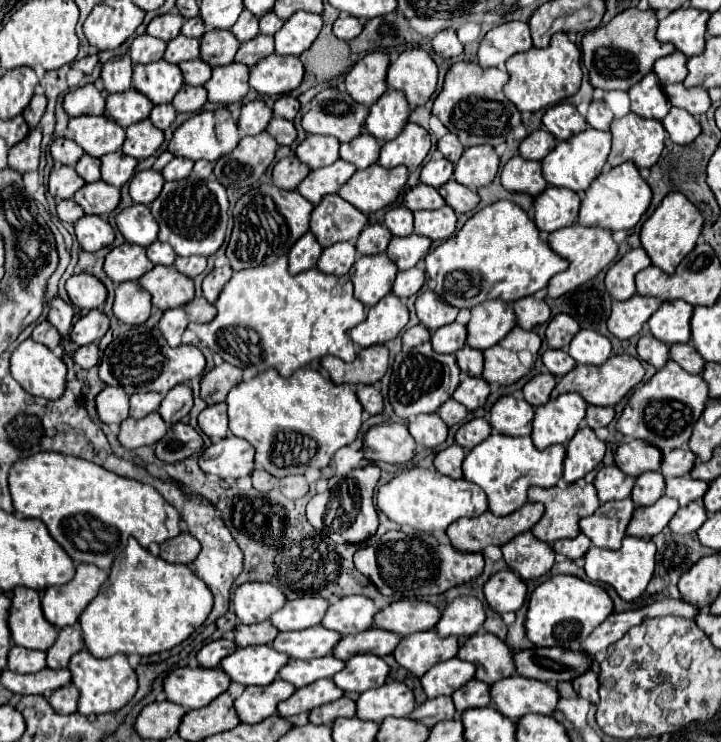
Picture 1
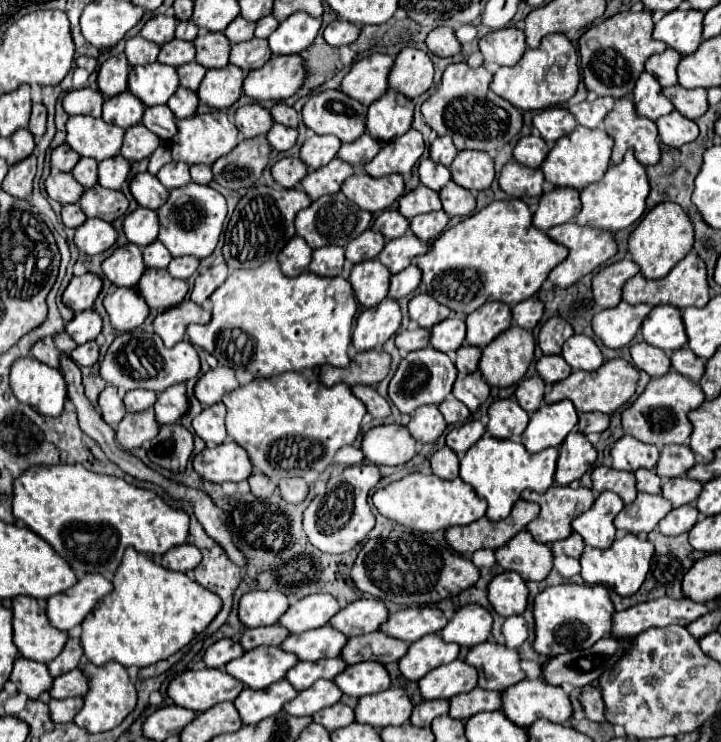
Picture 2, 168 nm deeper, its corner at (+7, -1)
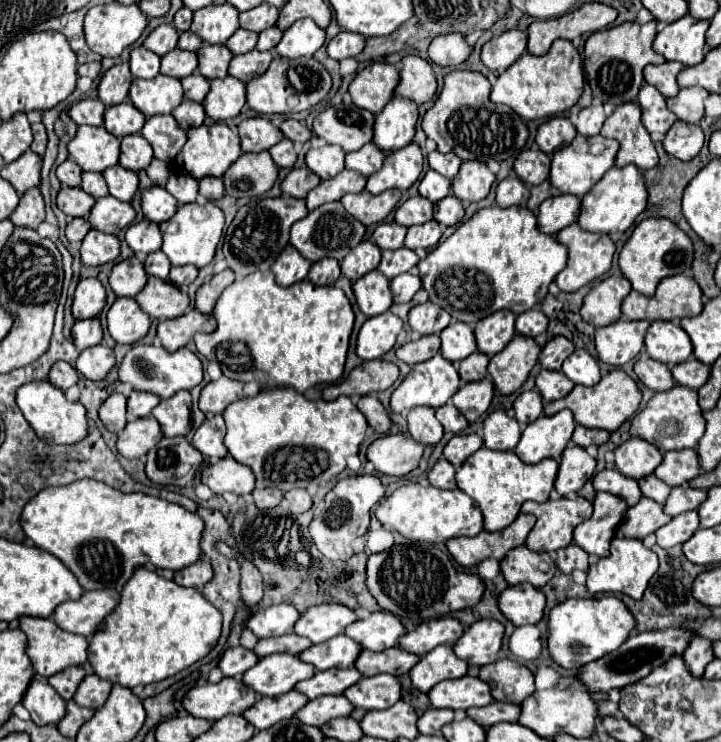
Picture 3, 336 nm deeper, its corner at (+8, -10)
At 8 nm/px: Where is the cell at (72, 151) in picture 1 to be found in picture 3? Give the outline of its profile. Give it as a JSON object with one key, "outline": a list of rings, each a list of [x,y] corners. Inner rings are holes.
{"outline":[[[66,159],[64,163],[58,165],[56,169],[56,177],[62,185],[68,185],[68,187],[78,187],[80,185],[80,175],[82,175],[82,169],[78,163],[74,163],[72,159]]]}

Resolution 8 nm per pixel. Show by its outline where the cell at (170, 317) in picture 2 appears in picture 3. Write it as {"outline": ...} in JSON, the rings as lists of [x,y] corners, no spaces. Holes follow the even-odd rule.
{"outline":[[[190,309],[188,313],[176,319],[160,321],[156,327],[156,335],[164,349],[176,351],[184,347],[194,337],[194,333],[212,333],[214,329],[216,329],[216,319],[212,315],[204,315],[196,309]]]}

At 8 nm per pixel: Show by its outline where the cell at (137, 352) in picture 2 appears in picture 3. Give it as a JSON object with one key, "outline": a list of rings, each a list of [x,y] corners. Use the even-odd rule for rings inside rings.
{"outline":[[[136,343],[124,355],[118,367],[118,381],[132,385],[134,391],[146,391],[146,393],[158,395],[160,399],[166,399],[166,397],[172,397],[180,389],[190,391],[192,387],[196,387],[202,381],[202,363],[186,347],[180,347],[178,351],[170,353],[170,351],[164,351],[164,347],[158,343],[152,343],[152,345]]]}

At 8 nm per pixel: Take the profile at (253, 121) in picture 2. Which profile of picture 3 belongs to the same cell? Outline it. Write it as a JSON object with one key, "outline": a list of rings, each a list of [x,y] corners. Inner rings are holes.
{"outline":[[[264,117],[244,119],[238,125],[238,135],[242,141],[242,151],[252,151],[252,153],[266,151],[268,147],[272,147],[280,139],[284,139],[282,131]]]}

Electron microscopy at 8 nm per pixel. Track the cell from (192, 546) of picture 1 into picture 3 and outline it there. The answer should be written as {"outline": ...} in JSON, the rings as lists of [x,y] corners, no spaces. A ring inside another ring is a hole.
{"outline":[[[202,559],[198,563],[192,563],[190,567],[184,567],[174,573],[174,581],[178,585],[194,587],[194,589],[202,589],[204,583],[208,583],[210,579],[212,579],[212,567],[208,561],[202,561]]]}

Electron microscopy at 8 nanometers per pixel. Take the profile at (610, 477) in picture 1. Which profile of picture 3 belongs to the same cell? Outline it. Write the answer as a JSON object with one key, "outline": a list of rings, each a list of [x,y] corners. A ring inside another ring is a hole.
{"outline":[[[616,469],[600,471],[592,479],[592,485],[594,485],[596,491],[606,491],[606,493],[612,493],[612,495],[624,499],[628,505],[634,505],[642,497],[642,493],[638,489],[638,483],[634,479],[630,479],[630,477],[620,475]]]}

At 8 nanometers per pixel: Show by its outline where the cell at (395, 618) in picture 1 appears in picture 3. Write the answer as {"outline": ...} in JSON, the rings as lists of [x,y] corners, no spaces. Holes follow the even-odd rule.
{"outline":[[[450,617],[430,619],[420,623],[416,629],[406,631],[398,639],[398,647],[408,653],[424,655],[438,645],[452,645],[462,633],[464,633],[464,627],[456,619],[450,619]]]}

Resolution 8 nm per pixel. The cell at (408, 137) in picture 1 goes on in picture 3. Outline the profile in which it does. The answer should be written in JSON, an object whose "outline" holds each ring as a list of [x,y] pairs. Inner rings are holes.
{"outline":[[[410,143],[384,159],[380,171],[368,177],[366,189],[376,195],[386,189],[400,189],[406,191],[422,173],[422,151],[416,143]]]}

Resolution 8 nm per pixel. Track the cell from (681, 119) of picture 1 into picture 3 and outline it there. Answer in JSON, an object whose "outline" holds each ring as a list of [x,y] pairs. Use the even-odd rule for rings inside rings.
{"outline":[[[676,121],[664,137],[666,153],[682,161],[690,161],[692,157],[696,157],[702,145],[704,145],[704,133],[700,125],[690,125],[682,121]]]}

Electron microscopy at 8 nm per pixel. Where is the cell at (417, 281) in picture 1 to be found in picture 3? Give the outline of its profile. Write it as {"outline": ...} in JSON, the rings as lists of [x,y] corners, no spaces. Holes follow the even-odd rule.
{"outline":[[[408,271],[404,275],[398,275],[390,281],[390,291],[394,303],[410,303],[414,293],[422,287],[422,281],[416,271]]]}

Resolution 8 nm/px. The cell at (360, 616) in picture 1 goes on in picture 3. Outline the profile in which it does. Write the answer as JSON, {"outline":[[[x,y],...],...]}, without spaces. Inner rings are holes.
{"outline":[[[376,611],[368,619],[358,619],[344,629],[344,635],[354,639],[368,651],[384,651],[396,647],[398,637],[404,633],[400,619],[388,611]]]}

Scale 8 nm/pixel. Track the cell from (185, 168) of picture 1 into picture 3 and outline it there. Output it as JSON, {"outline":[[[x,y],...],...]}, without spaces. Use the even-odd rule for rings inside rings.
{"outline":[[[174,173],[168,183],[166,183],[166,191],[176,197],[178,203],[192,203],[198,197],[198,181],[192,179],[190,175],[184,173]]]}

